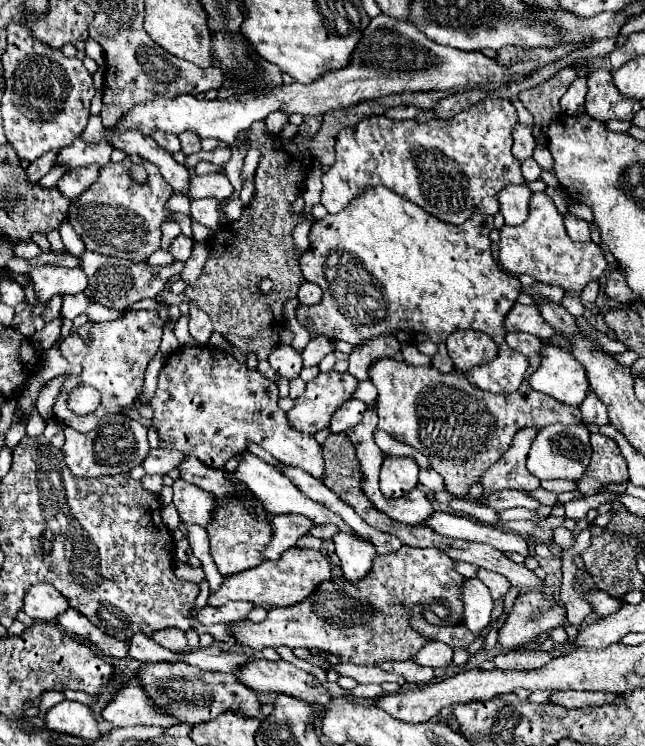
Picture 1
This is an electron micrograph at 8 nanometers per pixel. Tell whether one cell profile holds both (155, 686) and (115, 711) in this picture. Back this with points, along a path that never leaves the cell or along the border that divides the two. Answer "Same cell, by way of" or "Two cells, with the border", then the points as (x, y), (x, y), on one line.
Two cells, with the border (137, 674), (143, 691), (147, 693), (151, 701), (159, 709), (172, 715), (180, 722)

